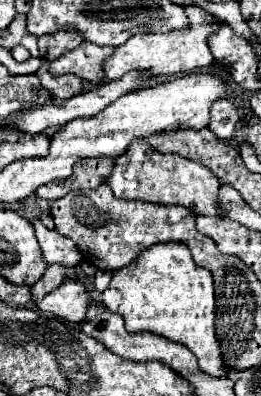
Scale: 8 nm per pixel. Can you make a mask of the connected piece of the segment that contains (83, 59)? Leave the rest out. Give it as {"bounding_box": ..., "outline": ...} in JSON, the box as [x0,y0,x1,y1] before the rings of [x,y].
{"bounding_box":[48,41,112,83],"outline":[[[82,41],[80,47],[74,51],[62,53],[58,59],[50,61],[48,71],[54,77],[60,77],[64,73],[74,73],[80,79],[98,83],[102,79],[102,61],[112,55],[112,47],[100,47],[90,41]]]}

